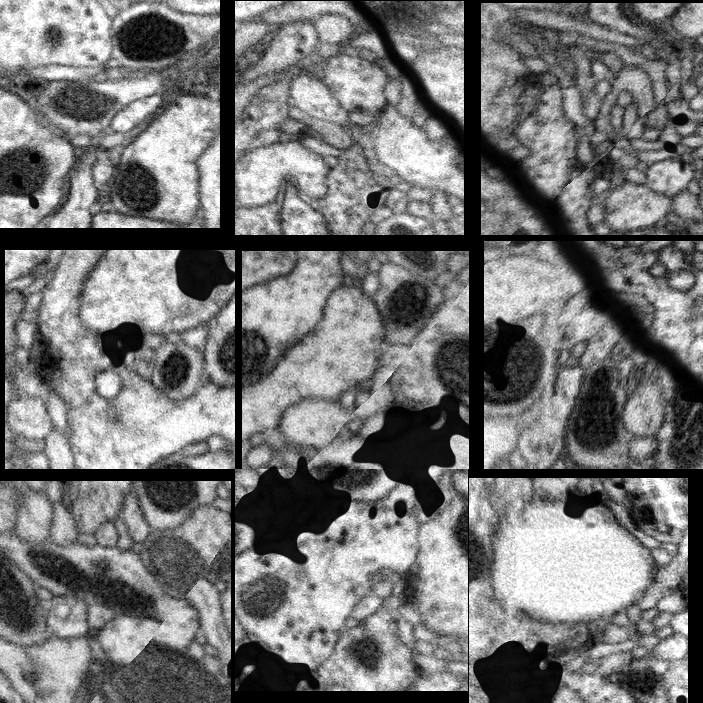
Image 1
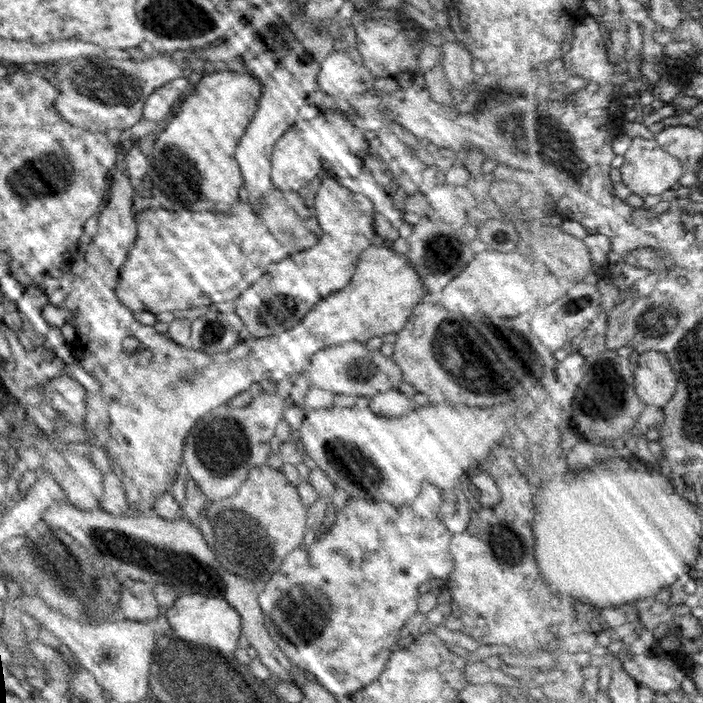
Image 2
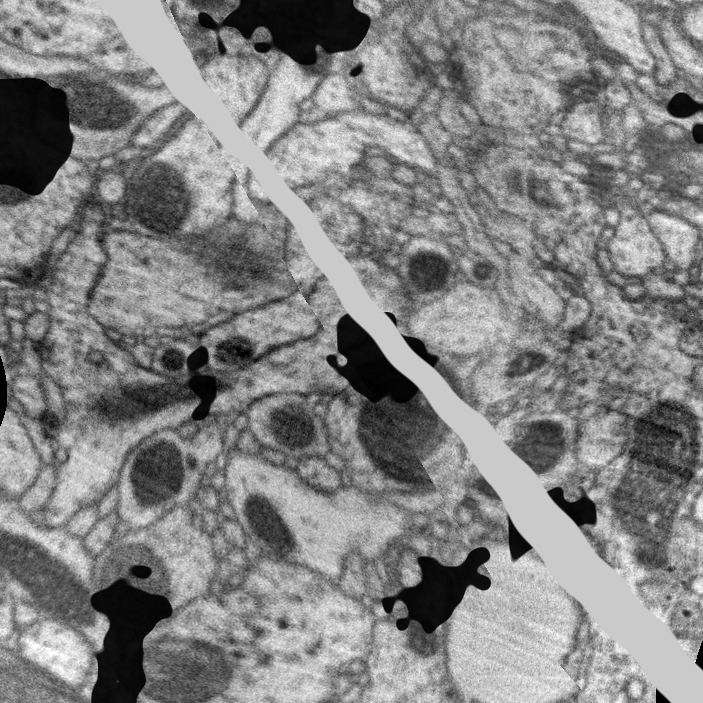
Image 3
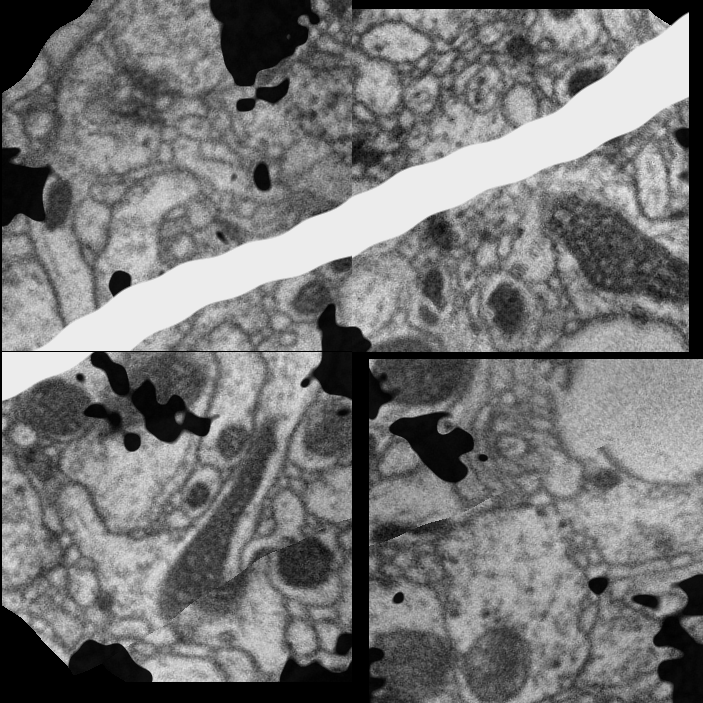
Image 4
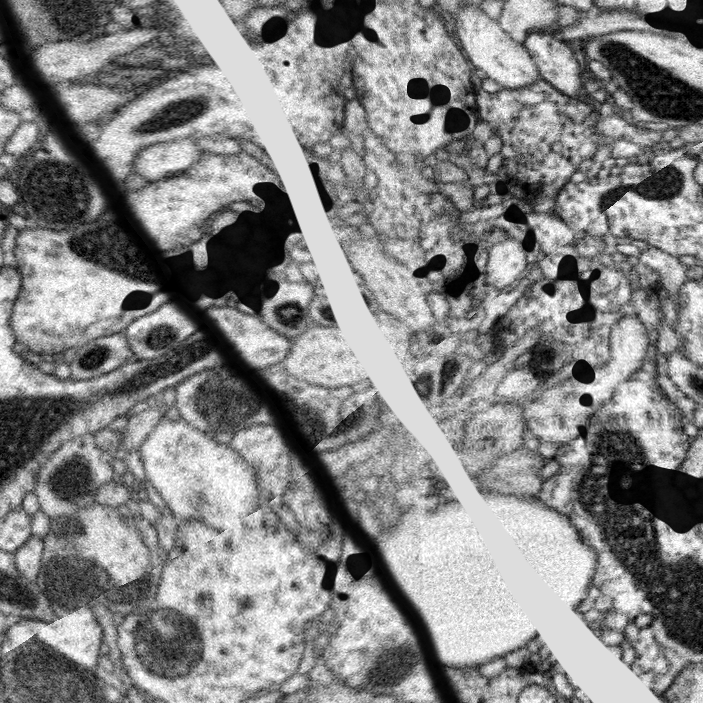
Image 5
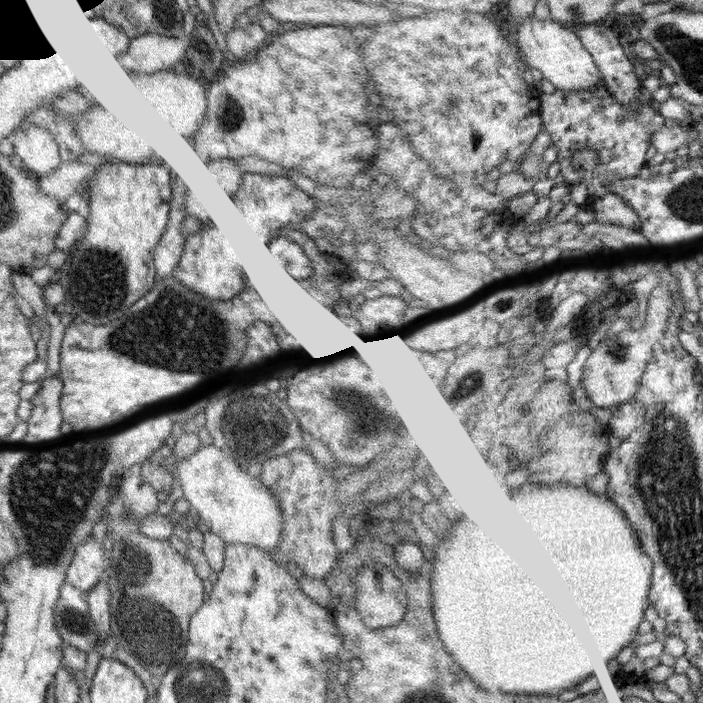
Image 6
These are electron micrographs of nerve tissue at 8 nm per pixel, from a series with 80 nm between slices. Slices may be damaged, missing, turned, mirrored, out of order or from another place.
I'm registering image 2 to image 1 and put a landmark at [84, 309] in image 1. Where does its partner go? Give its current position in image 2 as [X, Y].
[116, 295]

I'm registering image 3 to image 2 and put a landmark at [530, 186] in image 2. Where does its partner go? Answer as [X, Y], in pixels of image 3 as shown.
[522, 233]

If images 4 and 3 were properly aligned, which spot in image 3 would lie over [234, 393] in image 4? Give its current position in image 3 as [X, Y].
[276, 321]

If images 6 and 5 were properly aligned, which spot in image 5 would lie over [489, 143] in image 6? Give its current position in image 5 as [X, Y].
[428, 133]

